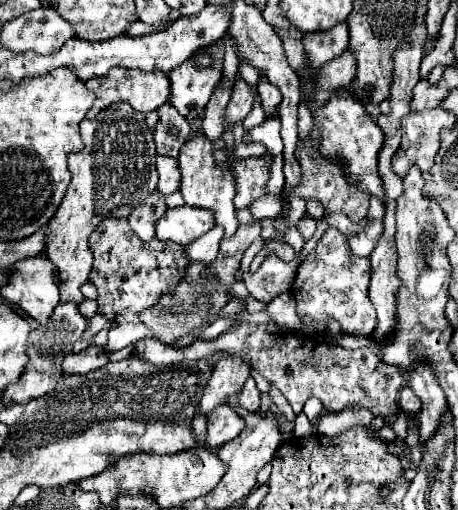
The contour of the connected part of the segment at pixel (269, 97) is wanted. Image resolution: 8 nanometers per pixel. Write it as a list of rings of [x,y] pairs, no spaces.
[[[261,76],[259,84],[257,84],[257,92],[259,92],[261,100],[263,100],[263,108],[265,108],[267,114],[273,112],[273,108],[279,106],[279,102],[281,102],[281,94],[279,94],[277,86],[273,86],[265,76]]]

